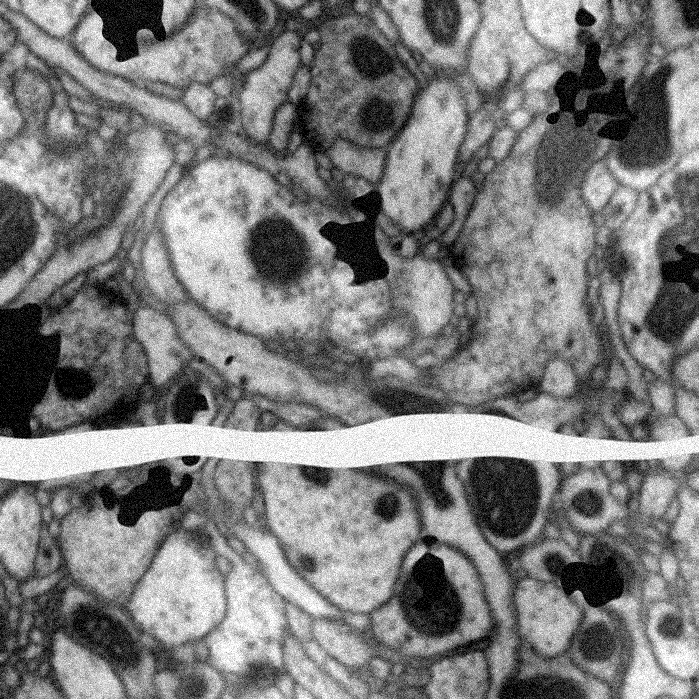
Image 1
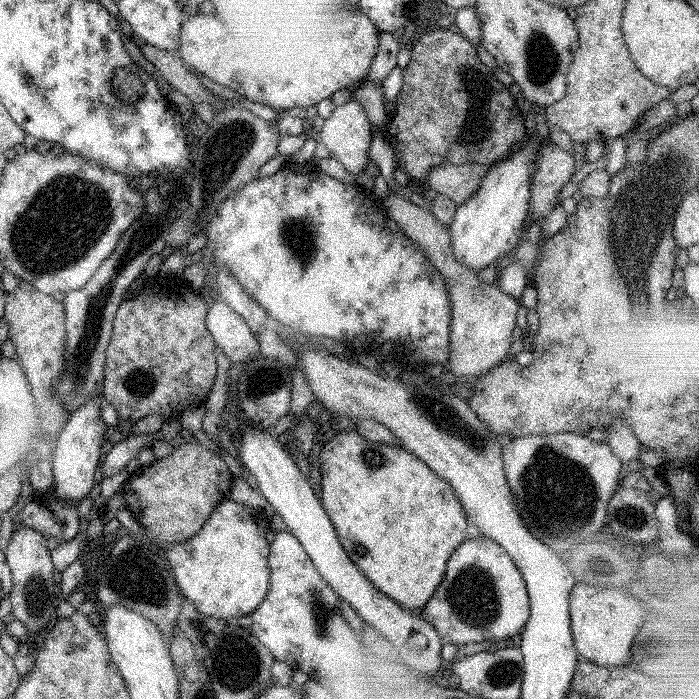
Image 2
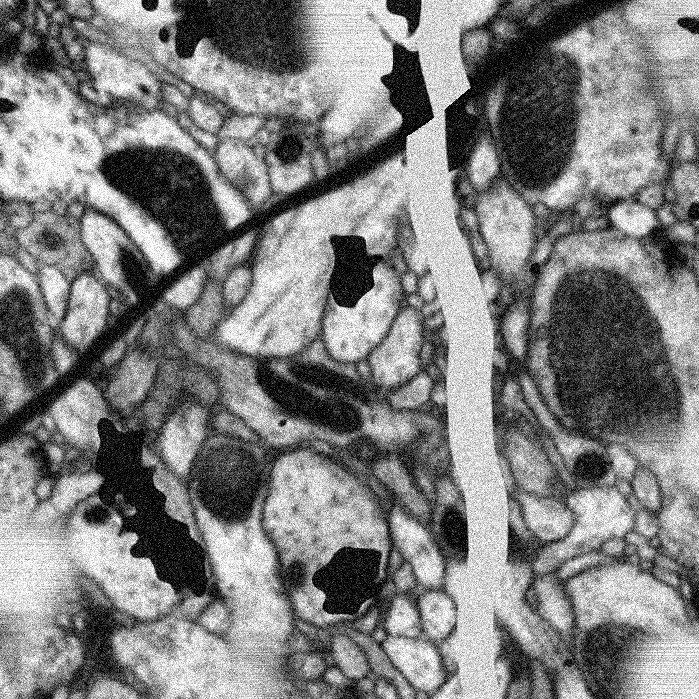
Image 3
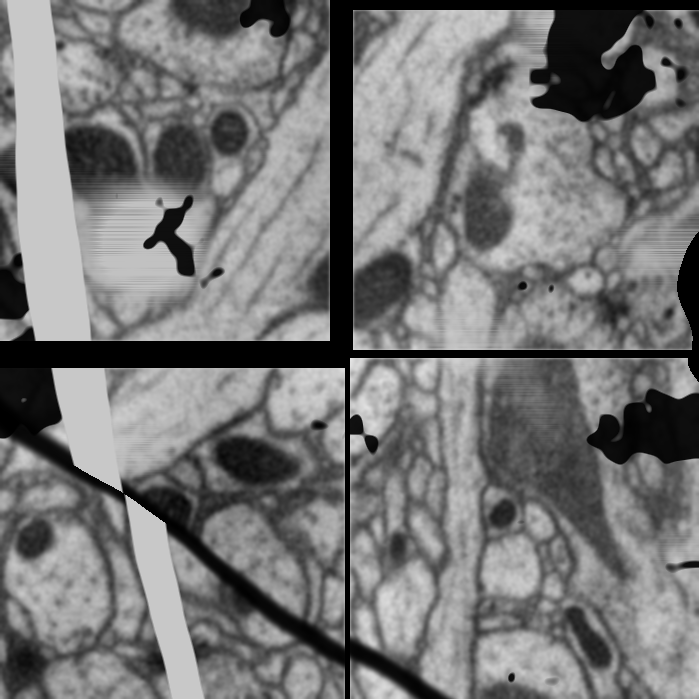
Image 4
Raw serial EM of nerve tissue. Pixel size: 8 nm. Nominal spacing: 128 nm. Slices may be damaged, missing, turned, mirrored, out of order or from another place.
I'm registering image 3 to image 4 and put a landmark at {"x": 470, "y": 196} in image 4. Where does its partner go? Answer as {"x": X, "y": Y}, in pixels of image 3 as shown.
{"x": 513, "y": 138}

